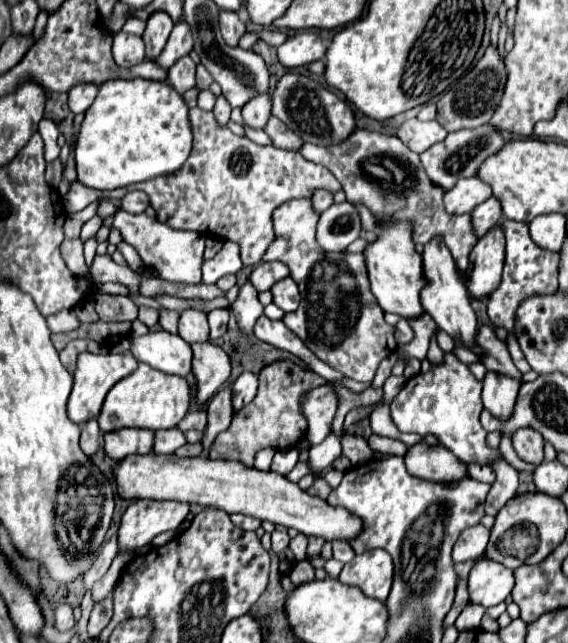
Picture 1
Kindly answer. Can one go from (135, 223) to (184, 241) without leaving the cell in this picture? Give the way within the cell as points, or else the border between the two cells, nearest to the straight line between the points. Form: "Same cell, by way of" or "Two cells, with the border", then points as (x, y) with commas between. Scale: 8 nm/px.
Same cell, by way of (159, 231)

